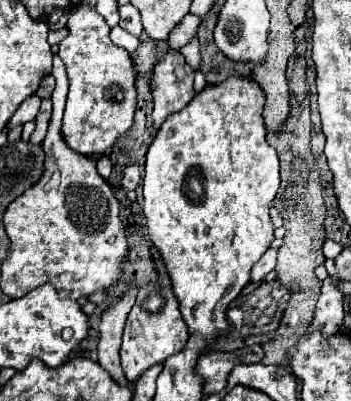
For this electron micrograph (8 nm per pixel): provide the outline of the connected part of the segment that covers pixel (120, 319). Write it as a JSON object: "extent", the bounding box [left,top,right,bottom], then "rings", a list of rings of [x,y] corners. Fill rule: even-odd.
{"extent":[97,285,137,385],"rings":[[[129,285],[129,289],[115,303],[111,303],[107,307],[107,311],[101,315],[101,323],[99,323],[99,345],[97,345],[99,363],[121,385],[127,385],[123,369],[119,365],[121,335],[123,335],[123,327],[127,321],[127,313],[131,311],[131,307],[135,303],[135,295],[137,295],[137,287]]]}

